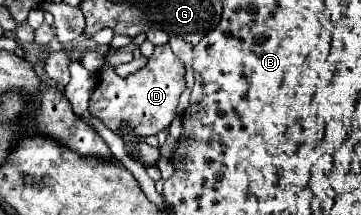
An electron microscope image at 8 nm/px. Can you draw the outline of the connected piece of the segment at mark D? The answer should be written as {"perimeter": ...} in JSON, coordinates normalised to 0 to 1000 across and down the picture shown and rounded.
{"perimeter":[[[468,209],[429,219],[407,312],[357,358],[330,358],[313,321],[280,321],[274,386],[247,470],[247,526],[280,553],[319,619],[335,572],[357,572],[385,637],[435,628],[485,553],[496,451],[518,414],[512,330],[512,293],[474,237]]]}

